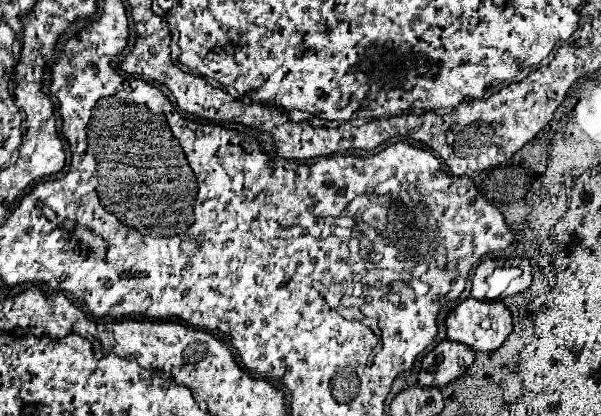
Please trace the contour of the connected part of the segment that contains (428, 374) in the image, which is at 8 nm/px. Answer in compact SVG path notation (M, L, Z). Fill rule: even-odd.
M442 340L434 350L430 350L418 374L418 384L442 388L450 380L462 376L466 368L474 362L474 350L462 342Z

